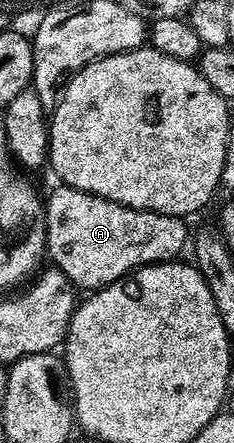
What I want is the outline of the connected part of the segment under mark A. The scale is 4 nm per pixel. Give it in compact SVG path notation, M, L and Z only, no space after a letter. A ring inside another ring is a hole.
M60 183L52 194L47 194L44 221L48 225L47 256L52 257L51 264L60 269L72 282L73 286L84 288L84 291L95 291L104 285L114 283L119 277L142 265L154 265L162 261L171 261L181 256L188 229L179 217L165 213L151 213L145 209L132 209L129 205L119 205L105 197L99 197L86 191Z

